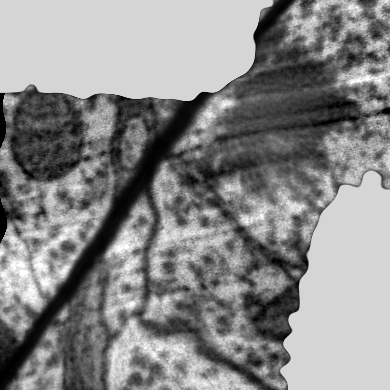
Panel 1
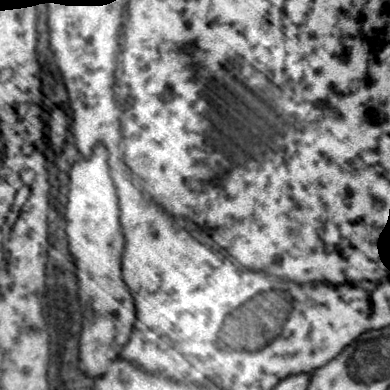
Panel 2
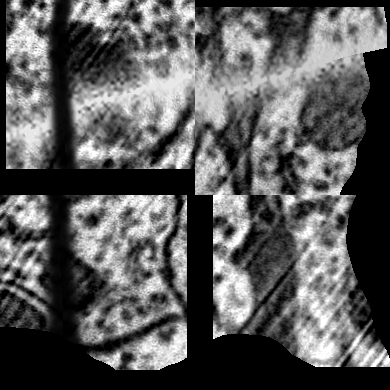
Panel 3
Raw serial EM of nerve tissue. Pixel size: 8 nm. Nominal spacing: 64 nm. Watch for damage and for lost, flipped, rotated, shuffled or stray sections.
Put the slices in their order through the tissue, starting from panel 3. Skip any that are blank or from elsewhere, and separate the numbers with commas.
3, 2, 1

